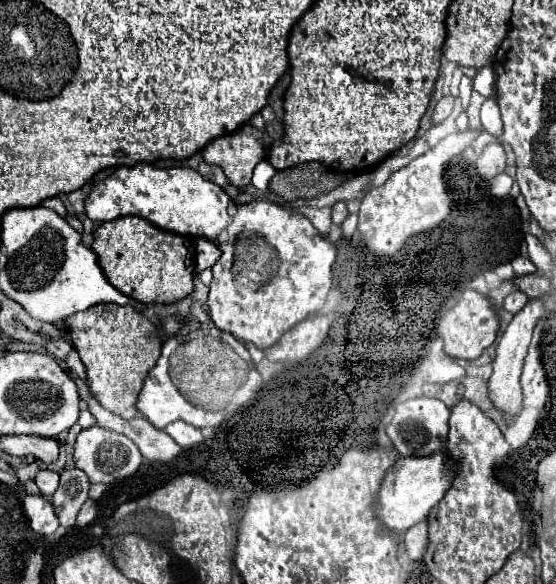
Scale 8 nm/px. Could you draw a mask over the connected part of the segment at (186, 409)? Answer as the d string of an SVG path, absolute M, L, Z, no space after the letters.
M173 336L169 340L165 340L161 356L157 360L157 364L151 368L151 372L145 378L143 390L137 398L137 410L155 426L155 428L165 428L167 424L175 422L175 420L183 420L187 424L193 424L197 428L205 428L205 426L219 426L225 418L225 414L211 414L211 410L203 410L203 406L195 406L195 402L187 402L187 398L183 398L183 394L179 394L179 390L175 390L175 382L171 382L171 374L167 374L167 358L171 358L171 354L175 354L175 346L179 346L179 336Z

